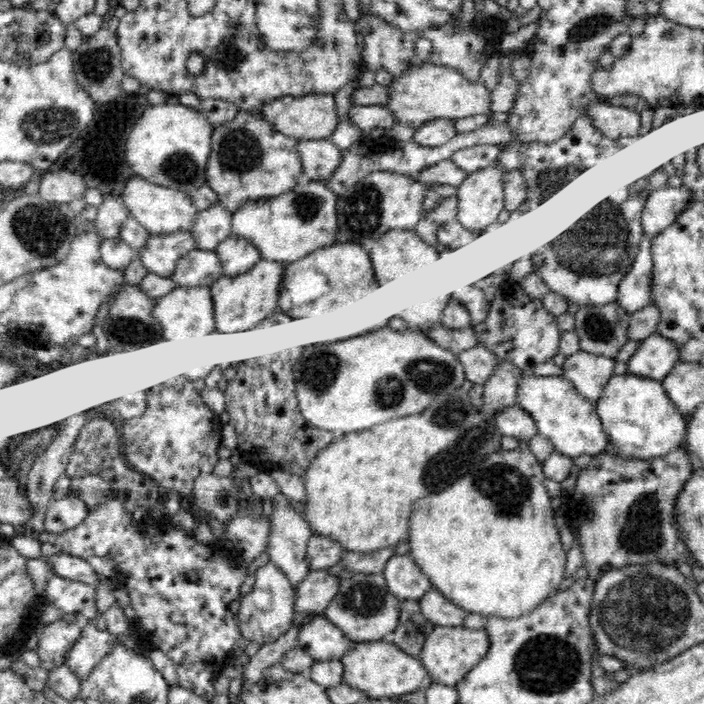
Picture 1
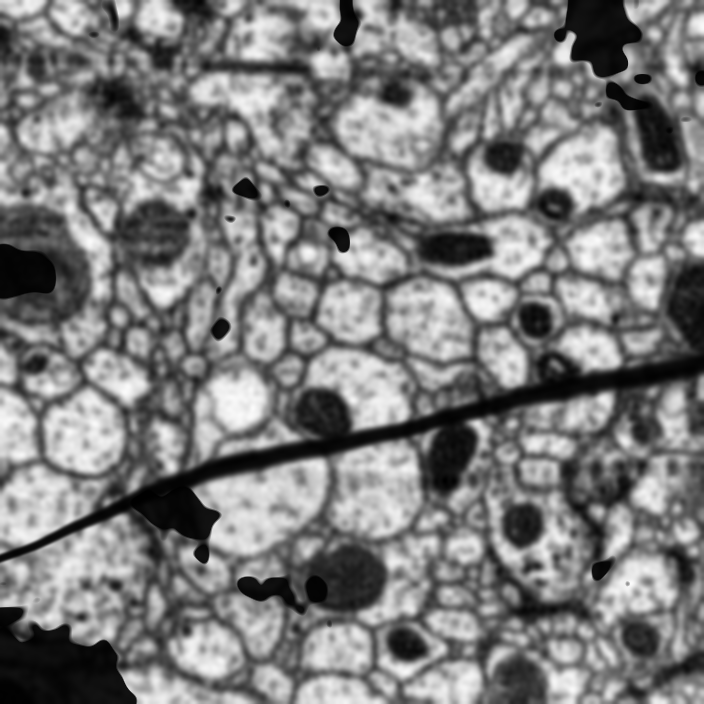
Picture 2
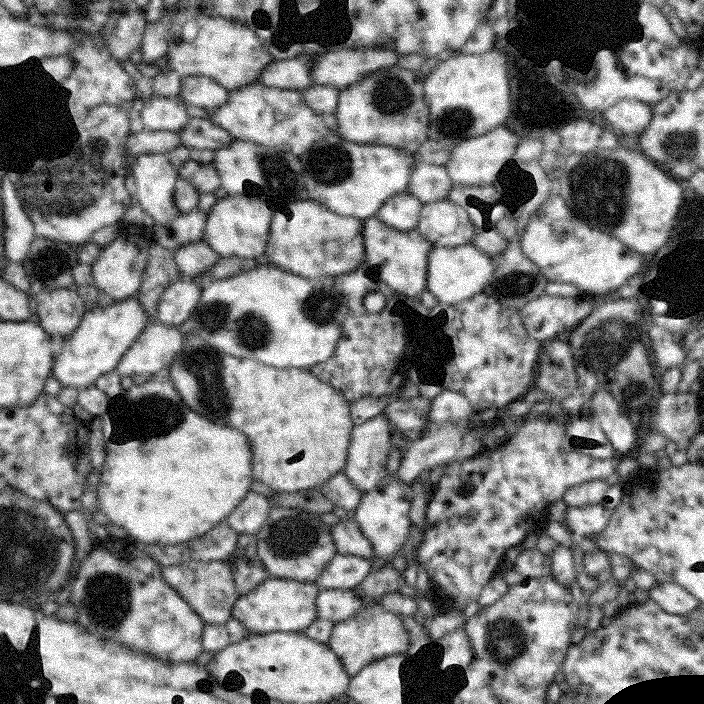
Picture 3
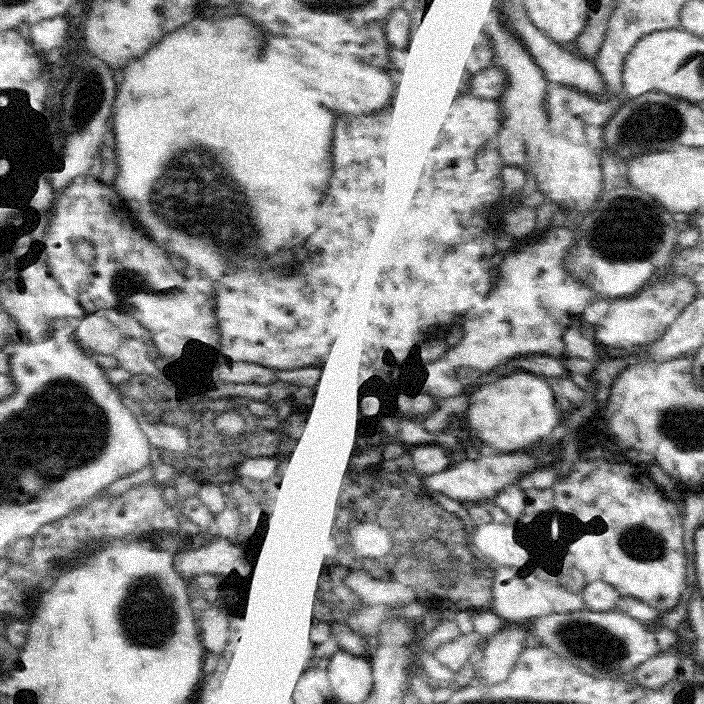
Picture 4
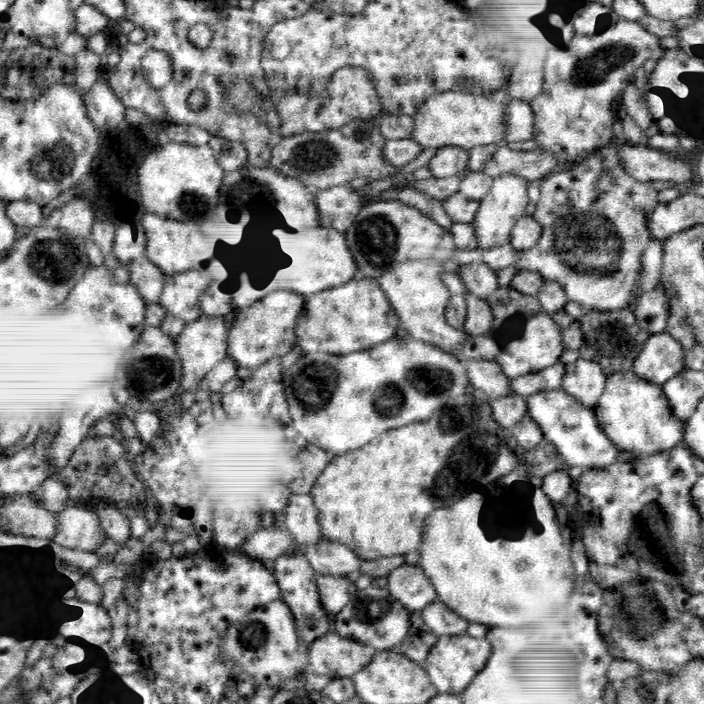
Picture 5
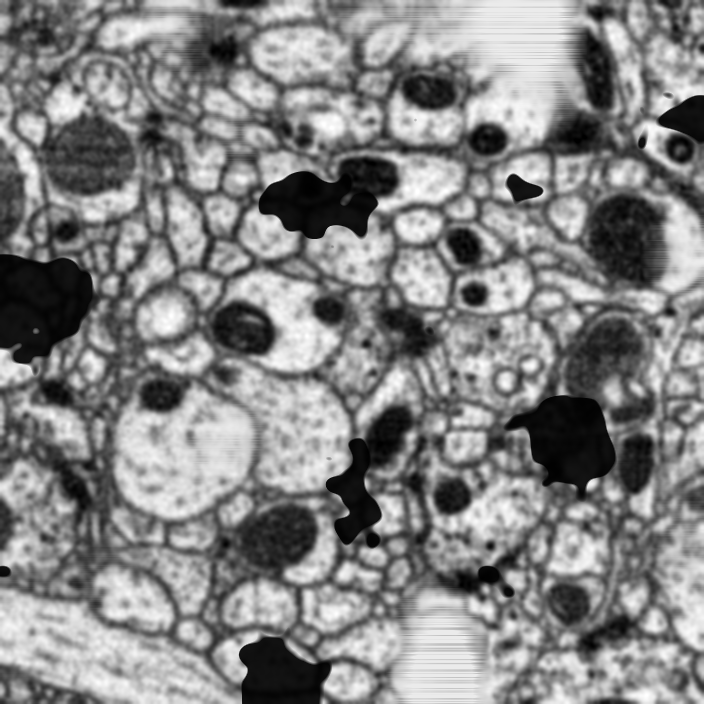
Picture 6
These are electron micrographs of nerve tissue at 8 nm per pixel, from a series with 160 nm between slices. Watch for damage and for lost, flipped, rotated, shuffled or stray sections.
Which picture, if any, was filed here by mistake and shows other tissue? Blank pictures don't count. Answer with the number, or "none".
4

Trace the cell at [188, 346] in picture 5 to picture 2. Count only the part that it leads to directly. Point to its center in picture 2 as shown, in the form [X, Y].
[585, 357]

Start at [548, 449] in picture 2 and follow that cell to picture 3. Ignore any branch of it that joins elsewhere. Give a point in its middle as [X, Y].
[448, 405]

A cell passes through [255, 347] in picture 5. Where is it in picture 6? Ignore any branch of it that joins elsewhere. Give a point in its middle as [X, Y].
[421, 276]

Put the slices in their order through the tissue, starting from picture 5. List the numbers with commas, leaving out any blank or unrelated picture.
5, 1, 3, 6, 2

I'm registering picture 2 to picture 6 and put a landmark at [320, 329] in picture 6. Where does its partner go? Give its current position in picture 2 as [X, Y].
[389, 403]

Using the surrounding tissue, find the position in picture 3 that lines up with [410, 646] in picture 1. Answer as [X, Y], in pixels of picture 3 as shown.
[239, 580]

